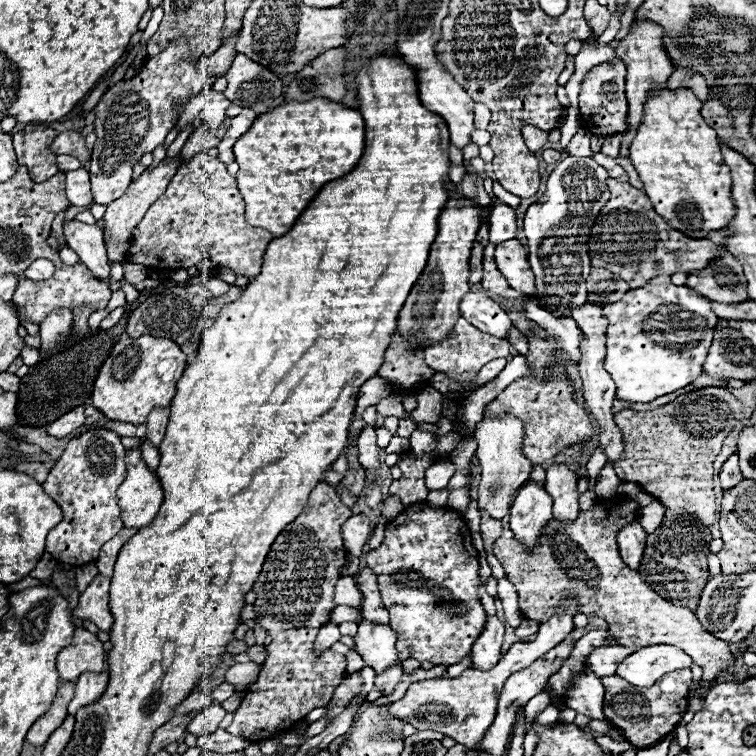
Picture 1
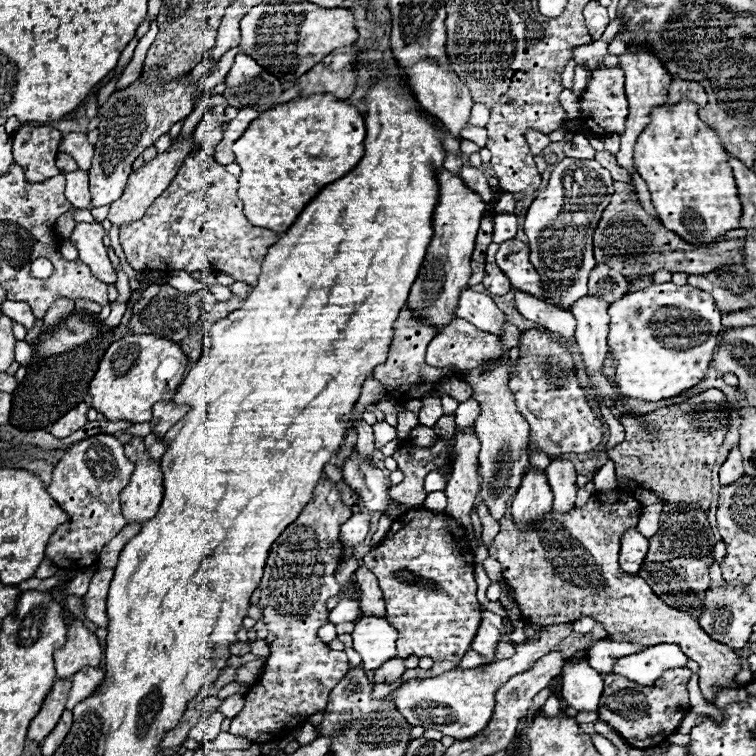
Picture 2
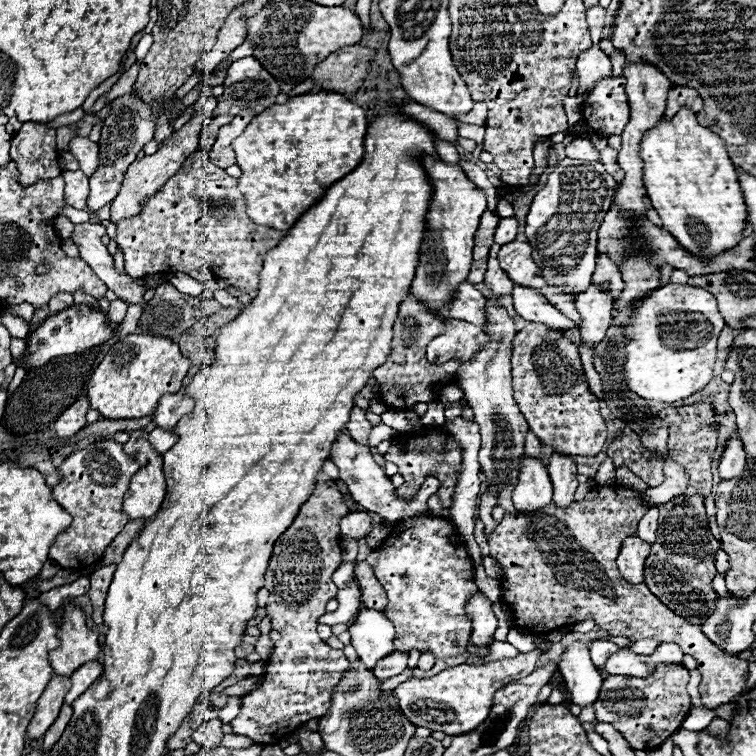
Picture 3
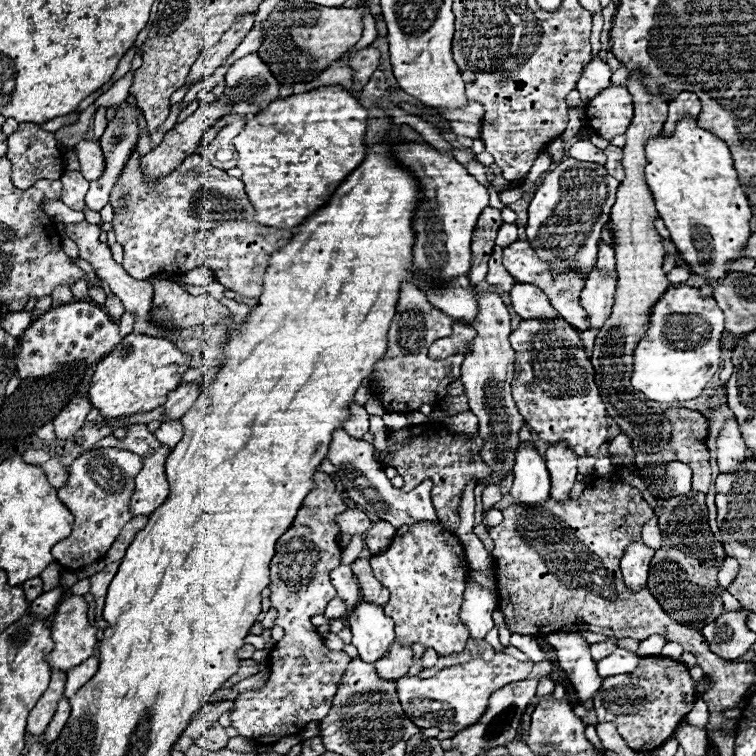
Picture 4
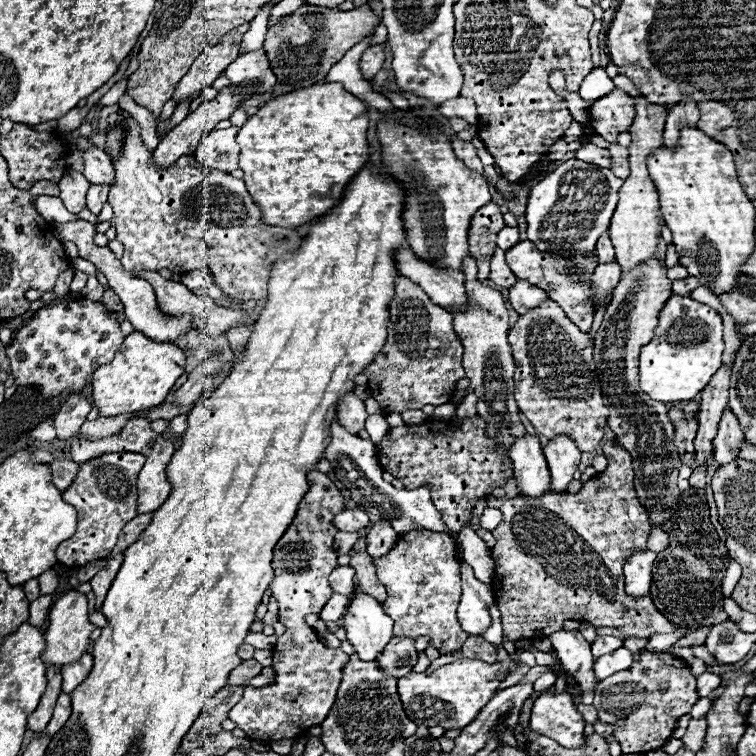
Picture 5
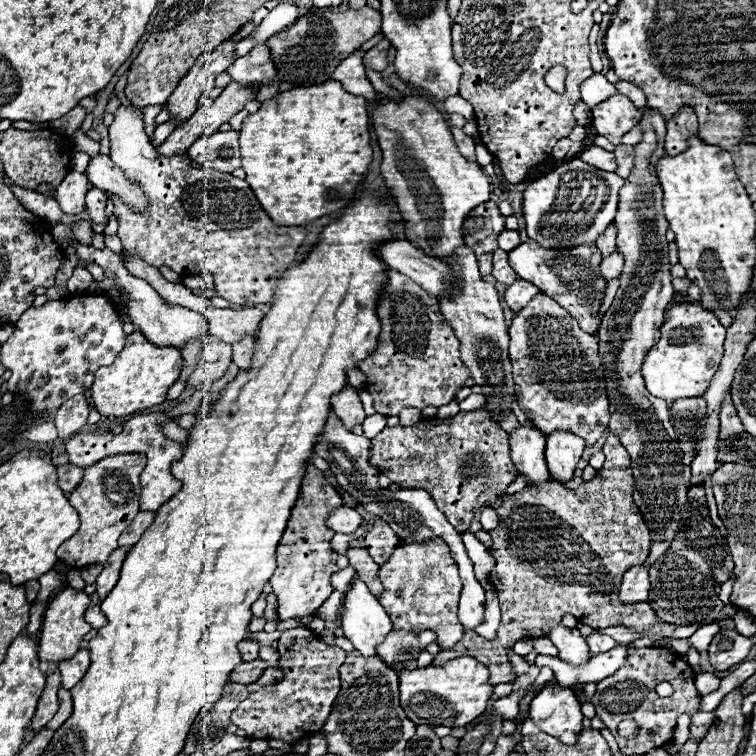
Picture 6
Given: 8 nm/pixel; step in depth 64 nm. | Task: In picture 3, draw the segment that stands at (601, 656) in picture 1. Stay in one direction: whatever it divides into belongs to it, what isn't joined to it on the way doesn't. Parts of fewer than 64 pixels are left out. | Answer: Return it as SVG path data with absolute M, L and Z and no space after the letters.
M596 640L590 644L590 656L592 656L592 662L602 668L602 662L606 662L606 658L610 654L614 654L614 650L620 650L614 642L608 642L608 640Z

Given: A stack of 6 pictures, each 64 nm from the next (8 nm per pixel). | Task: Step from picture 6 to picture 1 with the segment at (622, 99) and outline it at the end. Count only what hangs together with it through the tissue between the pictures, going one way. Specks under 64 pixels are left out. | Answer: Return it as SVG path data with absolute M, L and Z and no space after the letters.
M620 58L606 62L606 64L598 64L594 66L580 88L580 96L578 96L578 108L580 108L580 116L584 120L586 130L590 130L596 136L610 136L610 134L618 134L626 130L626 116L628 116L628 102L624 96L624 82L626 82L626 66Z

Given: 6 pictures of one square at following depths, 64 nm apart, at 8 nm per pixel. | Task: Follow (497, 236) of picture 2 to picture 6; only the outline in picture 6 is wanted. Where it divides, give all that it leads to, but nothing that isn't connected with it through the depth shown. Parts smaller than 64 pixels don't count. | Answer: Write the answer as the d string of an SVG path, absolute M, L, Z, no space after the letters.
M504 230L504 232L498 236L498 244L500 244L500 248L506 250L506 252L514 250L514 248L520 244L518 232L516 232L516 230Z

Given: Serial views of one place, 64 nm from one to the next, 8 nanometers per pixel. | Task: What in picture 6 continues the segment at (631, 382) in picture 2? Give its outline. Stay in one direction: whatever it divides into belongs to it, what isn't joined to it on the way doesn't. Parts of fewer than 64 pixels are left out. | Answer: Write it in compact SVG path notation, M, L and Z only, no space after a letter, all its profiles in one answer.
M676 304L670 310L668 322L662 326L660 340L646 354L642 366L648 392L666 402L676 398L702 396L720 366L724 354L724 338L726 328L718 322L716 314L702 310L700 304Z

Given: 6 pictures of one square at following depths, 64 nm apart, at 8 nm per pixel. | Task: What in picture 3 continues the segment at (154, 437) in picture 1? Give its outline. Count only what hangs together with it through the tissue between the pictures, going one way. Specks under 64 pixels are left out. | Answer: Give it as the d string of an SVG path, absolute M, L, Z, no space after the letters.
M178 390L176 394L166 394L162 398L162 402L158 404L156 412L154 412L154 422L160 428L174 428L178 424L178 420L188 414L190 410L194 410L194 400L190 400L186 396L186 390Z

